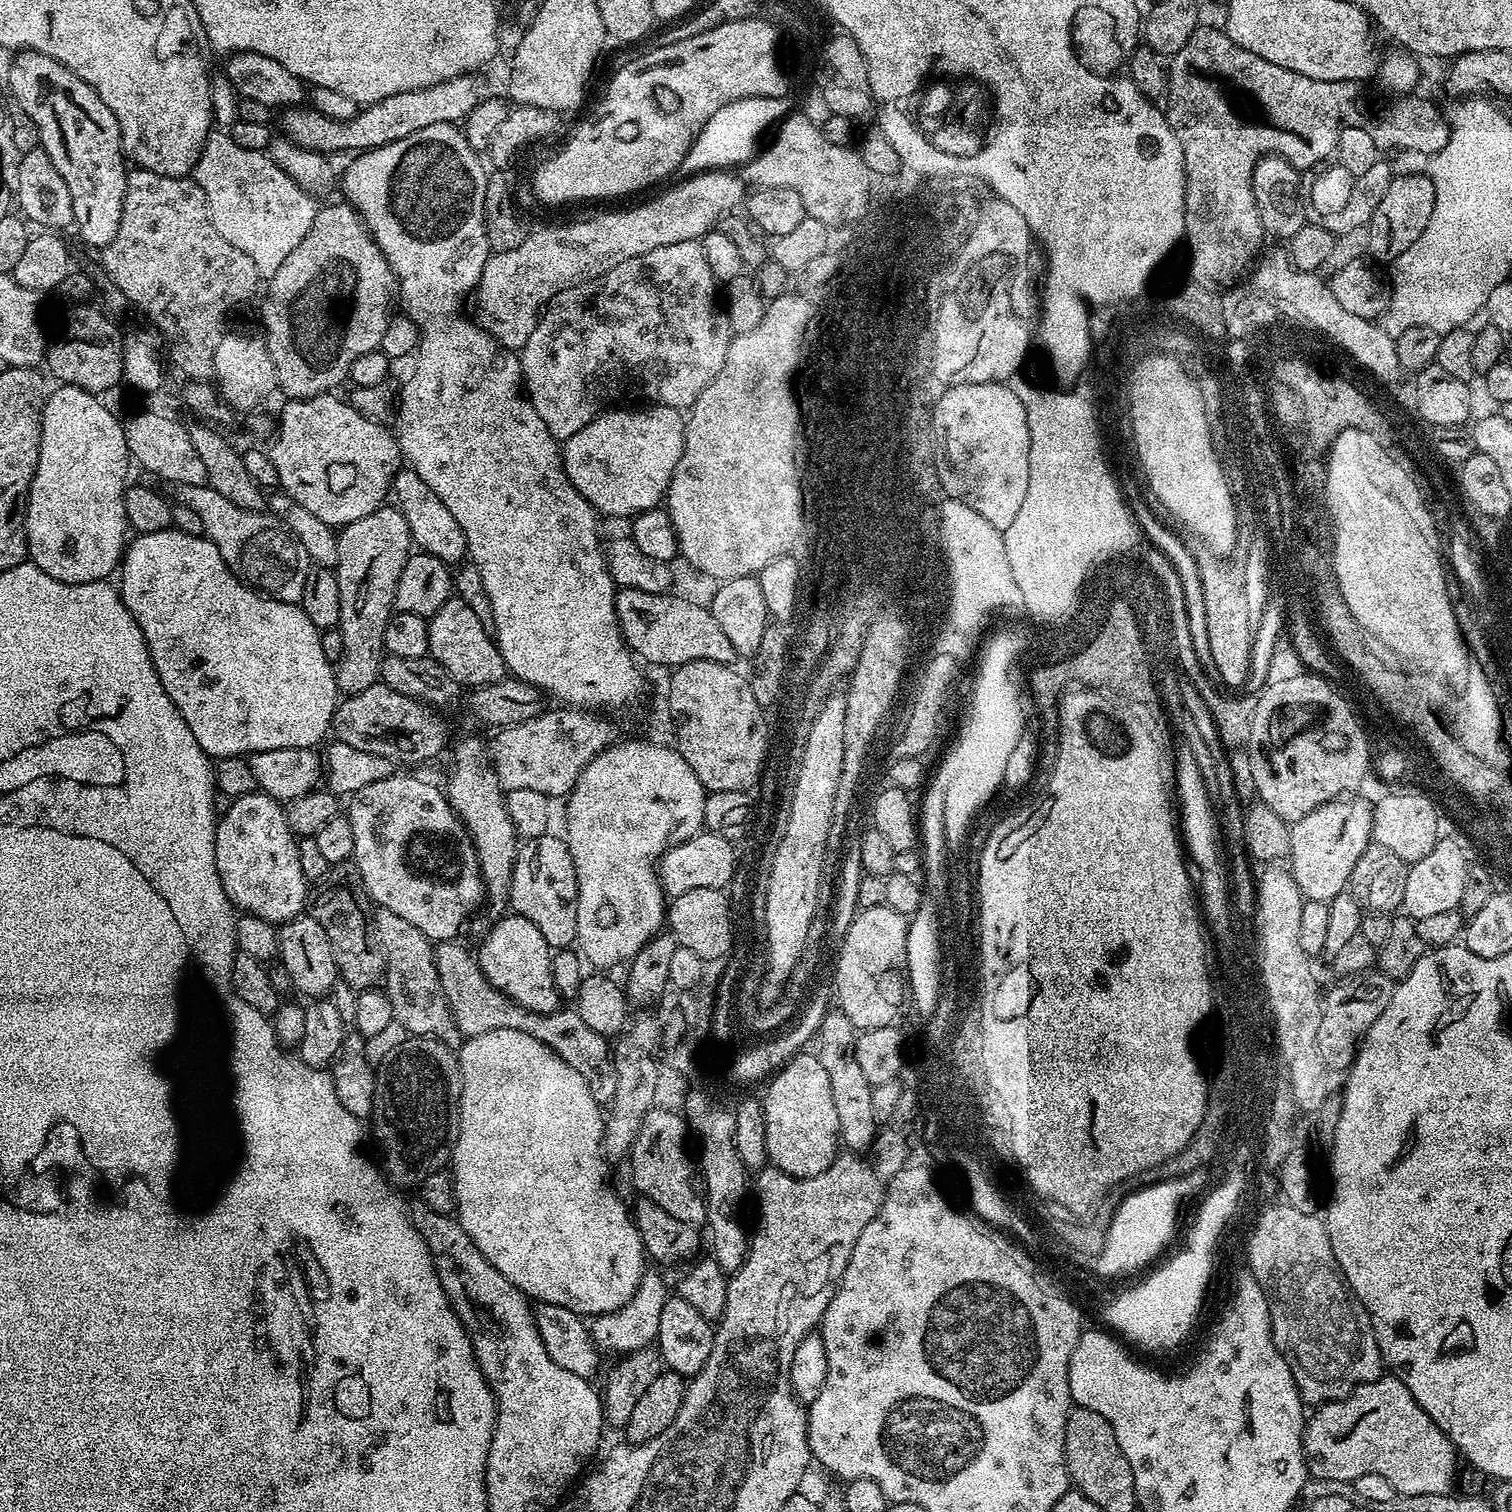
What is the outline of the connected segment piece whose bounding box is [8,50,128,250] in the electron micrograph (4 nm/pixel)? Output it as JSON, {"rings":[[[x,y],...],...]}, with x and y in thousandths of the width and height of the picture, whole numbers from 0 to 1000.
{"rings":[[[13,33],[10,35],[8,43],[5,45],[5,58],[8,60],[7,65],[25,83],[25,91],[26,97],[30,102],[33,102],[33,107],[36,107],[36,112],[41,115],[41,120],[44,120],[44,126],[46,126],[46,134],[49,136],[49,153],[51,153],[60,163],[68,165],[71,161],[78,155],[78,147],[81,147],[81,136],[82,129],[85,125],[85,118],[82,106],[83,106],[83,99],[79,97],[79,84],[78,78],[65,65],[63,60],[52,49],[49,49],[41,41],[33,38],[27,34]]]}

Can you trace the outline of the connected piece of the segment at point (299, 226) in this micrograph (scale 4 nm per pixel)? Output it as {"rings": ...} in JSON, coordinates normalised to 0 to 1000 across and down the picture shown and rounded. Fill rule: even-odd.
{"rings":[[[141,86],[138,88],[134,102],[131,104],[128,112],[128,118],[131,123],[136,128],[136,134],[139,139],[139,144],[142,147],[142,152],[152,160],[152,163],[157,163],[160,168],[168,173],[170,177],[170,181],[172,184],[179,184],[187,173],[189,173],[189,170],[194,166],[194,163],[202,157],[202,152],[208,147],[210,140],[210,130],[206,127],[203,127],[182,105],[177,104],[177,100],[169,101],[168,99],[160,99],[160,97],[157,97],[150,87]]]}

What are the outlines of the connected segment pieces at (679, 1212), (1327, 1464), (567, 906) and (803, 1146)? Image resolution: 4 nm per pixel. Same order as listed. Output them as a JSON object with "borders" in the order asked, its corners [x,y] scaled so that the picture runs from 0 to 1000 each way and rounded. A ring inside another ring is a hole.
{"borders":[[[[432,732],[427,737],[417,763],[418,783],[423,790],[435,796],[448,808],[463,811],[466,809],[465,790],[458,784],[458,775],[455,773],[455,765],[452,763],[454,741],[447,741],[447,734]]],[[[914,909],[911,913],[899,915],[889,926],[872,929],[868,934],[862,943],[866,977],[894,980],[901,975],[914,975],[927,989],[961,986],[963,957],[924,910]]],[[[360,552],[343,559],[345,561],[340,563],[335,593],[339,597],[338,603],[341,605],[353,610],[358,620],[361,620],[363,627],[376,628],[381,624],[382,583],[375,555],[370,554],[370,556],[365,552]]],[[[532,694],[524,698],[521,703],[507,715],[508,720],[504,723],[506,738],[506,761],[510,772],[517,772],[520,776],[528,779],[536,779],[544,776],[553,768],[554,764],[554,737],[552,735],[552,724],[549,724],[549,713],[546,711],[546,705],[540,697]]]]}

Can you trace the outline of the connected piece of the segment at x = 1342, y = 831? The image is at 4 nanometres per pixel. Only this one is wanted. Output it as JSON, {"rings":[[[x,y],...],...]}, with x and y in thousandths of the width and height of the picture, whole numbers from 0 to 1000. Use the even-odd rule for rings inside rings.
{"rings":[[[887,528],[880,529],[875,532],[872,536],[869,536],[860,542],[854,546],[852,554],[851,568],[854,569],[853,576],[858,589],[862,592],[863,595],[874,595],[881,597],[881,595],[887,589],[891,588],[893,575],[898,571],[898,567],[908,558],[907,554],[907,534],[902,529],[892,529],[894,528]]]}

